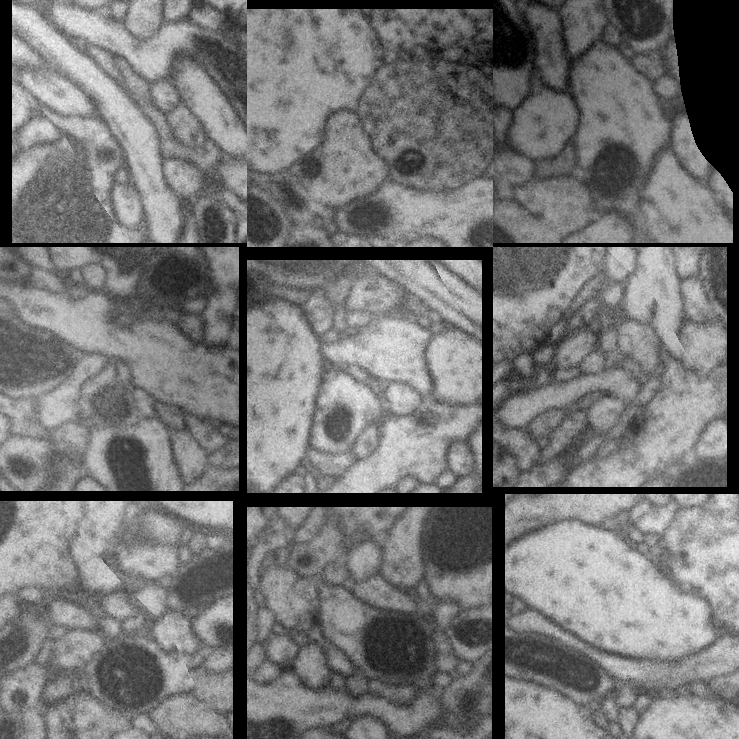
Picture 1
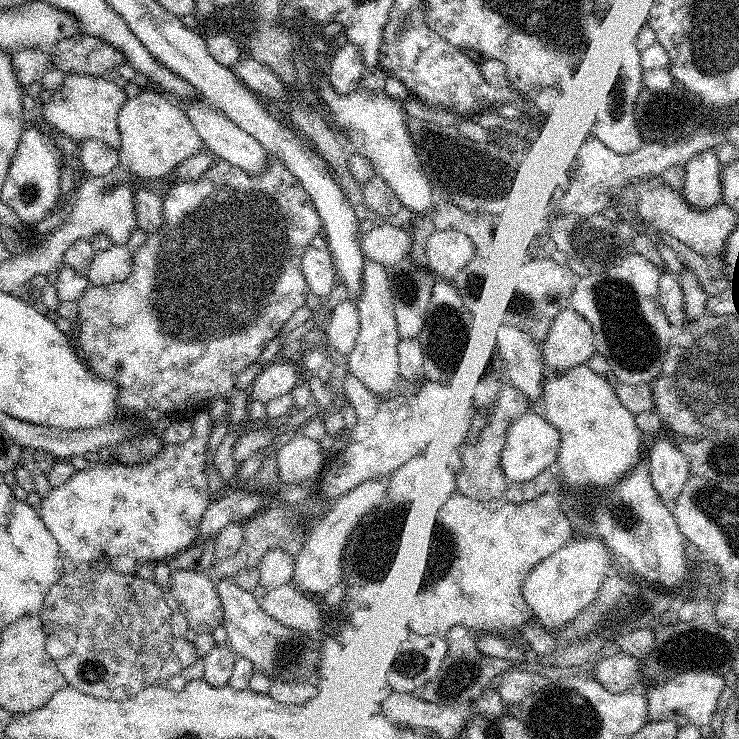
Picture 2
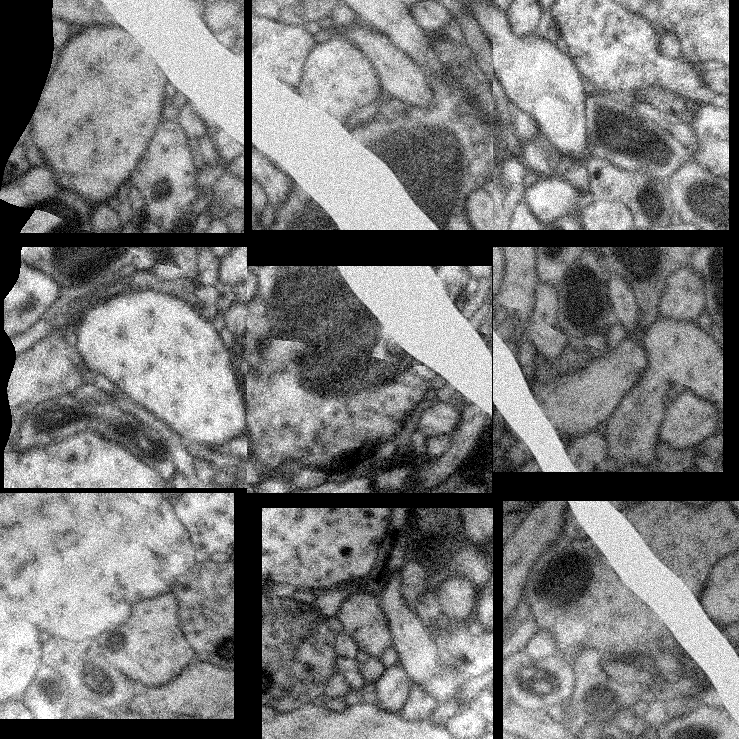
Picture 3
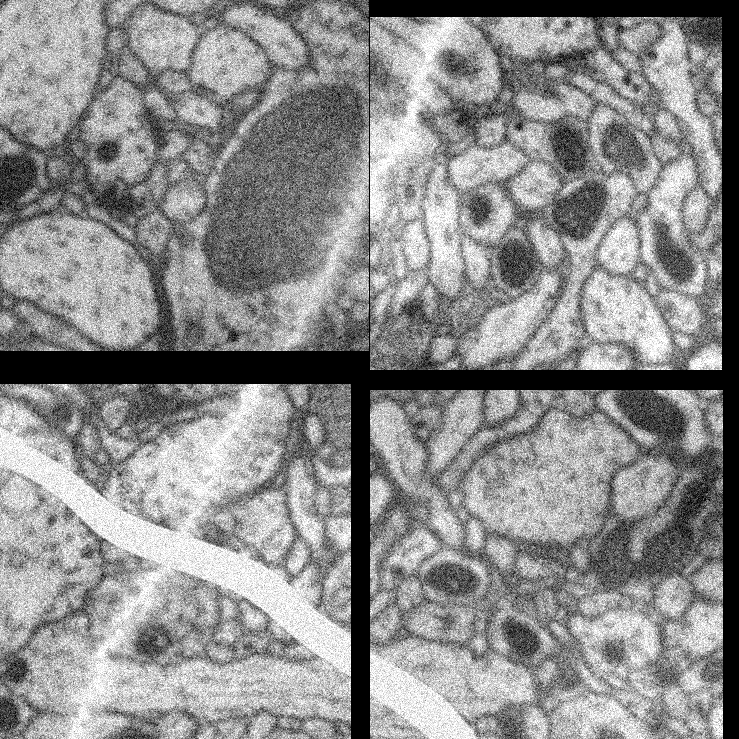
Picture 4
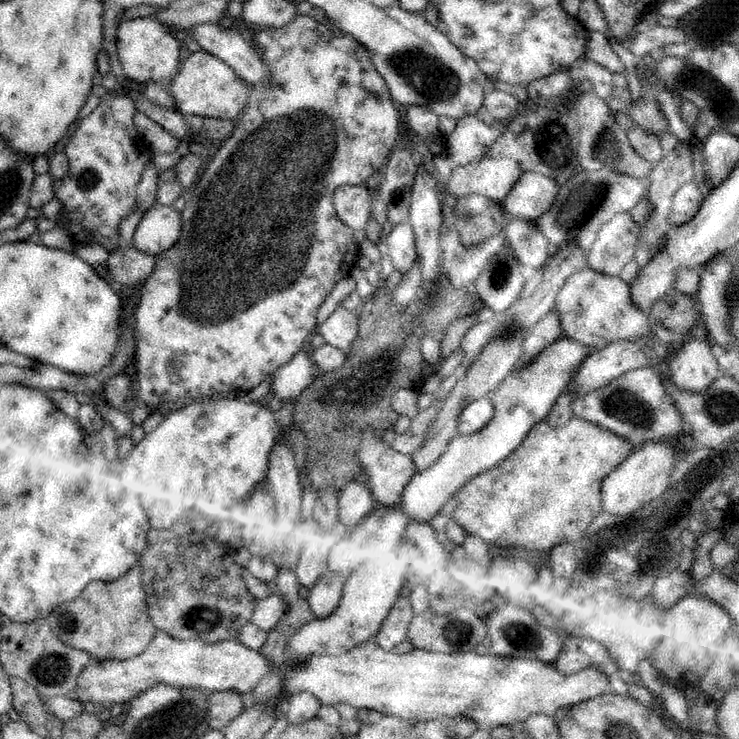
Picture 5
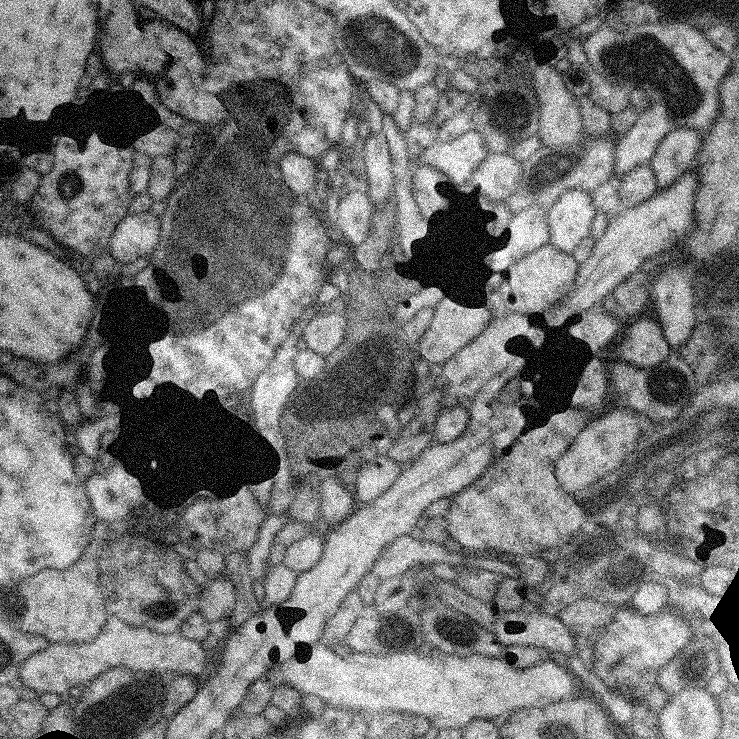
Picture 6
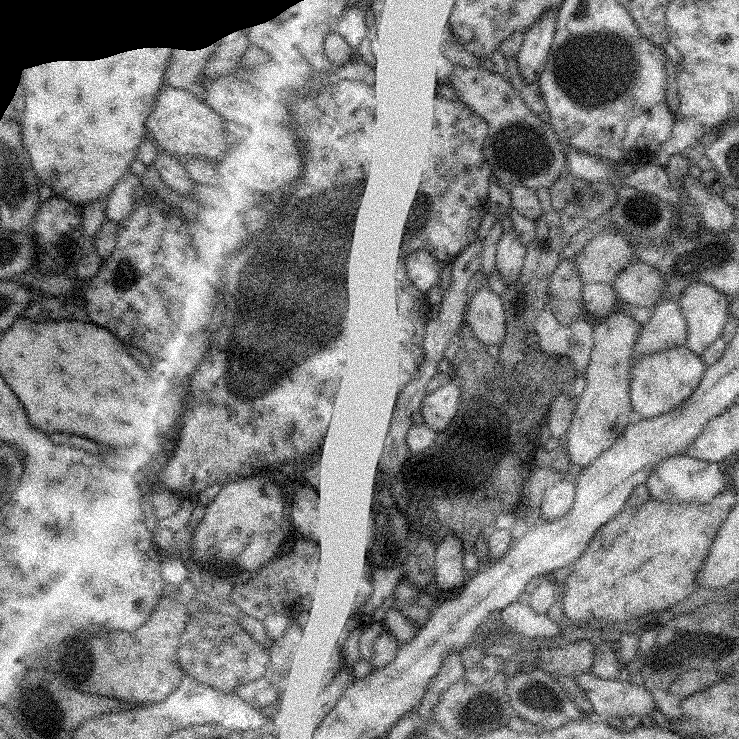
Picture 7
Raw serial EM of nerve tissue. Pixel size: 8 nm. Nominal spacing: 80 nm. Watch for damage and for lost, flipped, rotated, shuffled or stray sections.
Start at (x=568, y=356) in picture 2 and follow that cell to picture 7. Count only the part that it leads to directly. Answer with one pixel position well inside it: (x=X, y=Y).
(x=707, y=310)

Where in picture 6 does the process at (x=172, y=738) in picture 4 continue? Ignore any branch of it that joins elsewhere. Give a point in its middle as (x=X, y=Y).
(x=182, y=690)

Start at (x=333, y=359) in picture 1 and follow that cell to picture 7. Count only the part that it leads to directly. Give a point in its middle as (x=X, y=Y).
(x=184, y=128)

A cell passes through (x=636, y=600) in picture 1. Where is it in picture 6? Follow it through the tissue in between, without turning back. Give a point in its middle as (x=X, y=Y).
(x=4, y=292)

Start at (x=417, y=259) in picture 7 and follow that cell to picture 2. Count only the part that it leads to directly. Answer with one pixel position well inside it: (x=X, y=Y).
(x=317, y=265)

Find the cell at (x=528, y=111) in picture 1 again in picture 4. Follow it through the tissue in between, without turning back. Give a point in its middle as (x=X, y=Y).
(x=601, y=363)

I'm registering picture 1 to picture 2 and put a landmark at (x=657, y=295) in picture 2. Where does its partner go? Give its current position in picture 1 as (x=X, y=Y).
(x=169, y=451)

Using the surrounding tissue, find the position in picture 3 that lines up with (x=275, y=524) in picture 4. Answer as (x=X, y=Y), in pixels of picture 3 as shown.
(x=367, y=612)

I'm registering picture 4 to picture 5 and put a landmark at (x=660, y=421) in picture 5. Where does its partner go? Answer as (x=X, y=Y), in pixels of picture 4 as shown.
(x=672, y=418)

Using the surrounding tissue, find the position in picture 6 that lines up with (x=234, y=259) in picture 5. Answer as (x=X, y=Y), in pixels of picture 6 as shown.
(x=217, y=260)

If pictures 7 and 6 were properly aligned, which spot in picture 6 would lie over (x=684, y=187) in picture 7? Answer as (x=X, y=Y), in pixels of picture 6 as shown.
(x=553, y=83)

